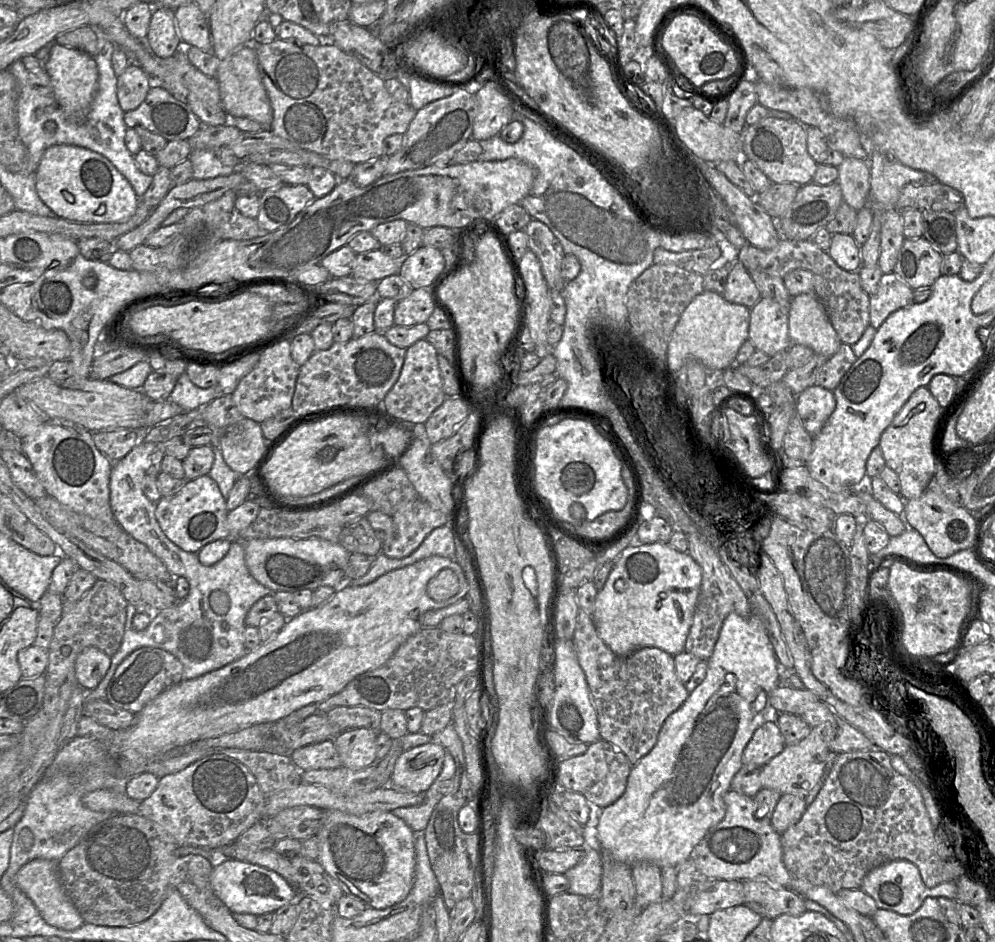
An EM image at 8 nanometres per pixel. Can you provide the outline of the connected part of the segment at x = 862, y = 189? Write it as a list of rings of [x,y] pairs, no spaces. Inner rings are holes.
[[[845,157],[838,168],[843,201],[856,211],[869,204],[870,169],[866,161]]]

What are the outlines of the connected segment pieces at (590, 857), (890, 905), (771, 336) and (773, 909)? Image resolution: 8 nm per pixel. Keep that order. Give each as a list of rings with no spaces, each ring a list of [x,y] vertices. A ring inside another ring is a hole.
[[[595,821],[585,825],[581,834],[584,836],[581,847],[585,851],[585,857],[564,873],[569,881],[567,892],[587,897],[599,897],[603,869]]]
[[[894,860],[872,869],[863,878],[861,888],[875,900],[878,908],[901,915],[911,915],[916,912],[927,897],[946,897],[954,900],[957,898],[955,881],[947,881],[935,887],[927,887],[922,880],[918,867],[908,860]]]
[[[761,298],[750,309],[749,338],[756,348],[766,353],[769,357],[778,352],[788,350],[792,345],[789,336],[789,318],[787,307],[770,298]]]
[[[769,879],[743,881],[744,904],[763,918],[774,920],[782,914],[799,916],[806,911],[805,899],[799,894]]]

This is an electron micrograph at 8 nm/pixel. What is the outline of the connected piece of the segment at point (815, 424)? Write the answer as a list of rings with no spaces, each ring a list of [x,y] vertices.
[[[819,385],[808,387],[796,397],[796,412],[811,436],[816,436],[834,412],[836,400],[833,391]]]

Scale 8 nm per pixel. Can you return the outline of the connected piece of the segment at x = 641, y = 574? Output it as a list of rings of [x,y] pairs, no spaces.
[[[661,542],[643,545],[630,545],[622,551],[616,561],[608,562],[614,562],[614,567],[610,572],[603,588],[597,593],[594,612],[592,614],[593,622],[596,627],[597,633],[599,637],[603,640],[603,642],[618,656],[629,656],[645,647],[659,648],[672,656],[683,652],[685,649],[685,644],[690,628],[692,626],[693,616],[695,608],[697,606],[700,586],[702,583],[702,572],[700,566],[693,560],[693,558],[687,552],[679,552],[674,548],[670,547],[667,543]]]

